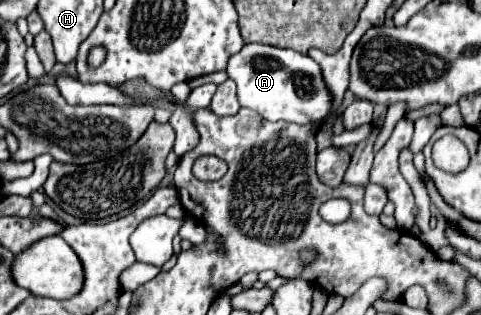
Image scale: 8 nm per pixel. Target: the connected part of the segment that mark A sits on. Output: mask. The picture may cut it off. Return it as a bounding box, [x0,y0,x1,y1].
[227,43,329,125]

